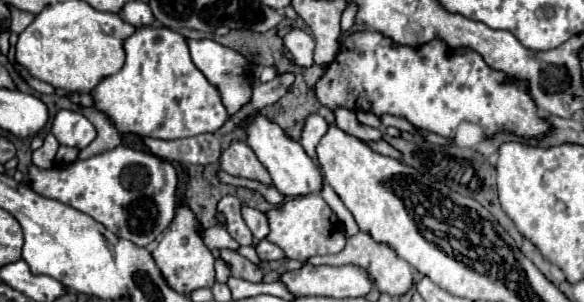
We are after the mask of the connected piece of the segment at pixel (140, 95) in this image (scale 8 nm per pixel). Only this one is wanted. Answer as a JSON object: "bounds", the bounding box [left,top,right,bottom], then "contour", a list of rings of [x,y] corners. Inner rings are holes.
{"bounds":[92,27,228,139],"contour":[[[168,27],[136,29],[136,33],[124,41],[124,51],[126,51],[124,67],[116,75],[106,77],[92,91],[96,107],[102,113],[110,115],[120,133],[138,133],[156,139],[182,139],[200,133],[216,133],[222,127],[222,123],[228,117],[228,111],[222,103],[222,97],[218,95],[218,87],[214,87],[192,63],[188,43],[180,33]]]}

